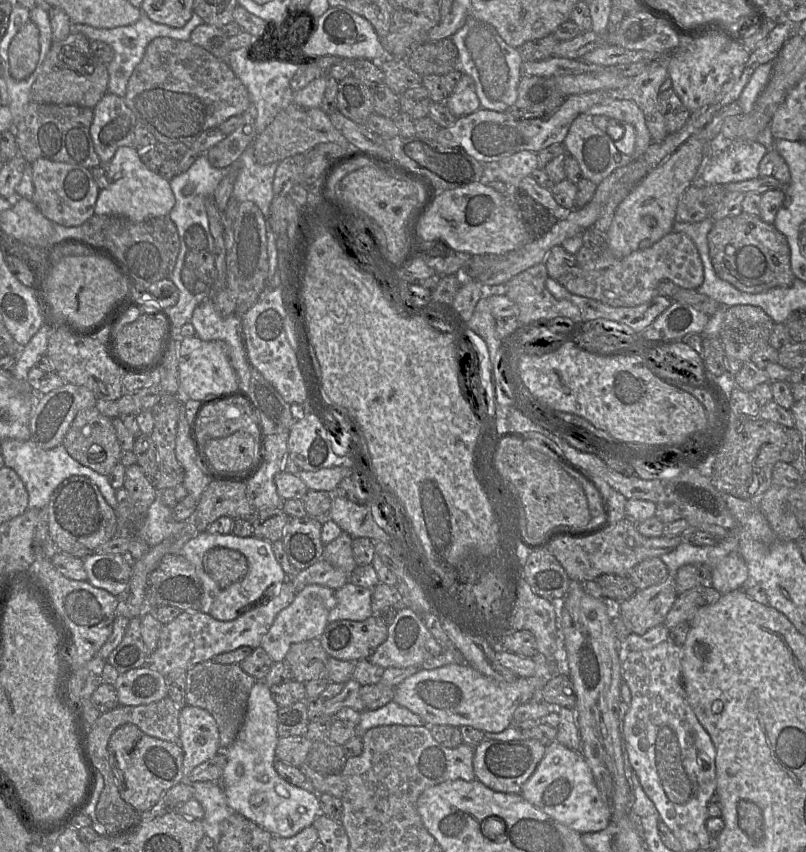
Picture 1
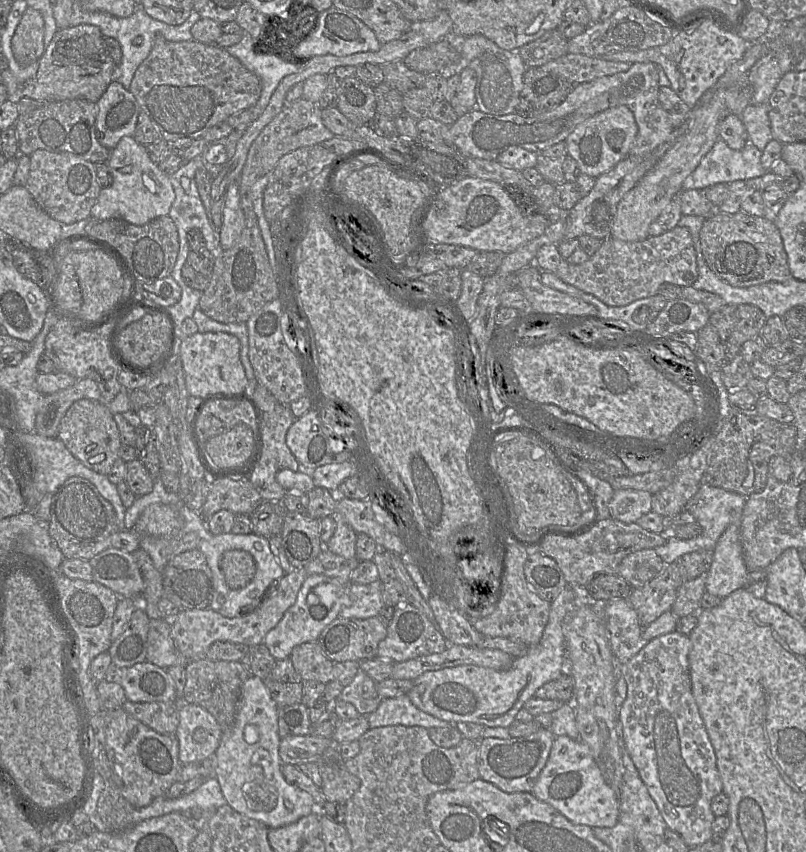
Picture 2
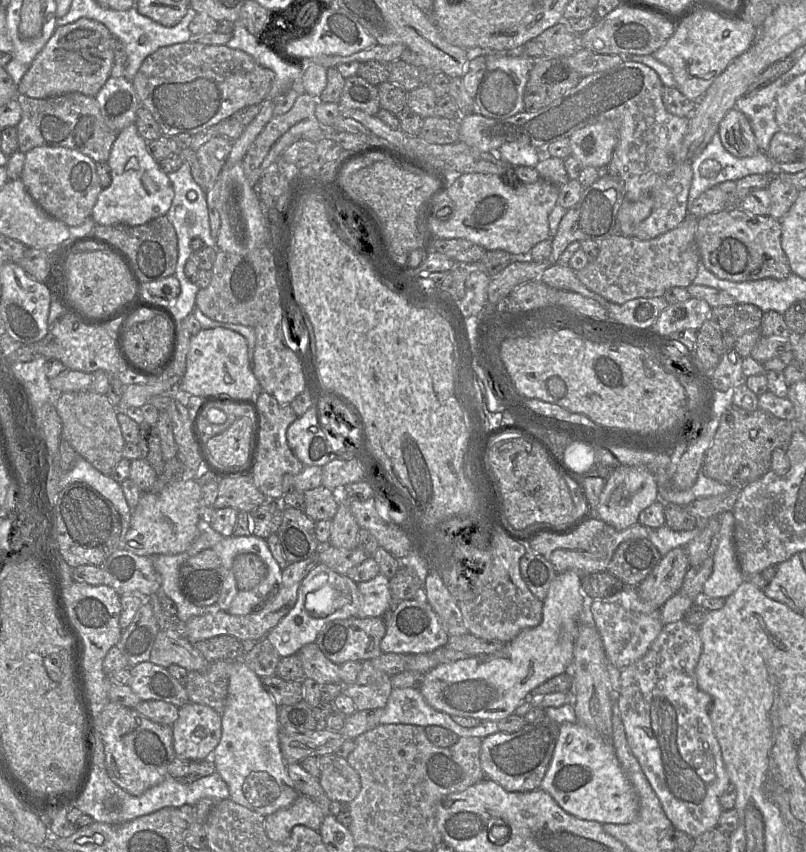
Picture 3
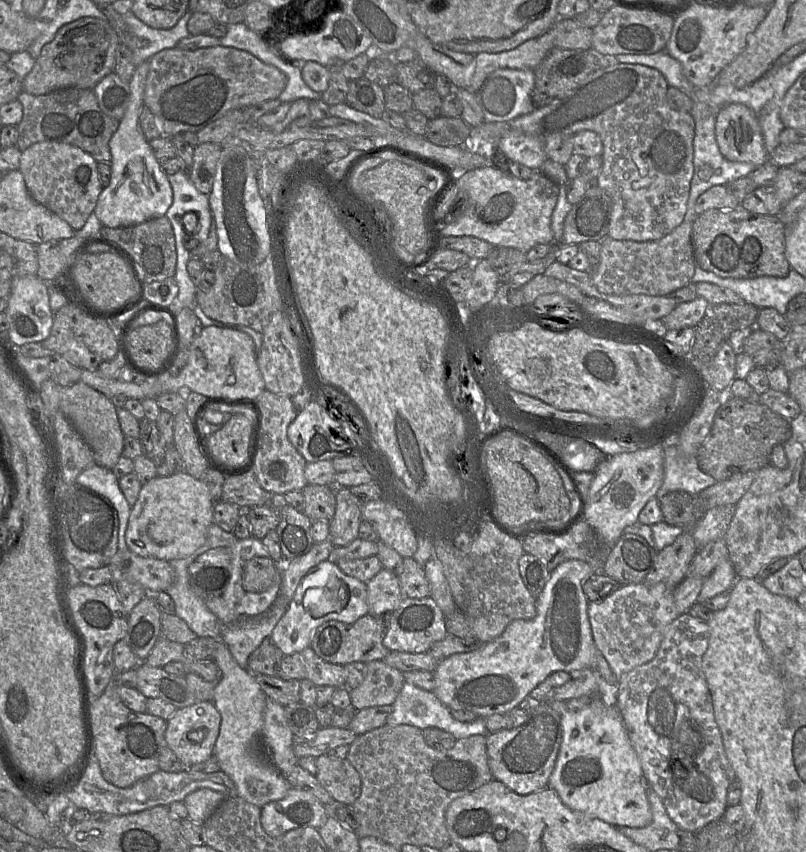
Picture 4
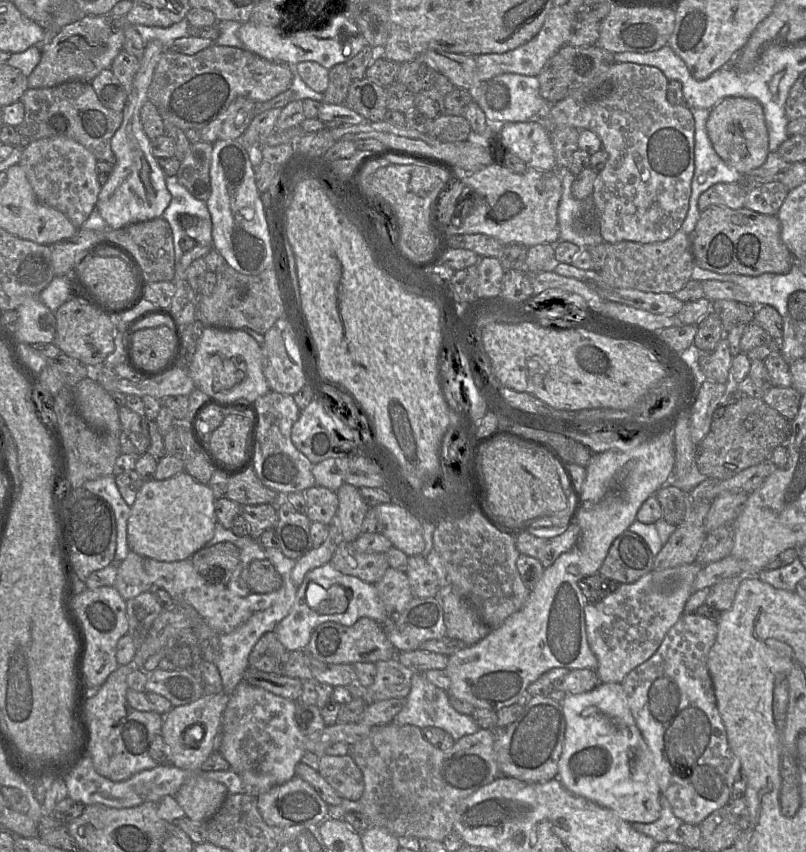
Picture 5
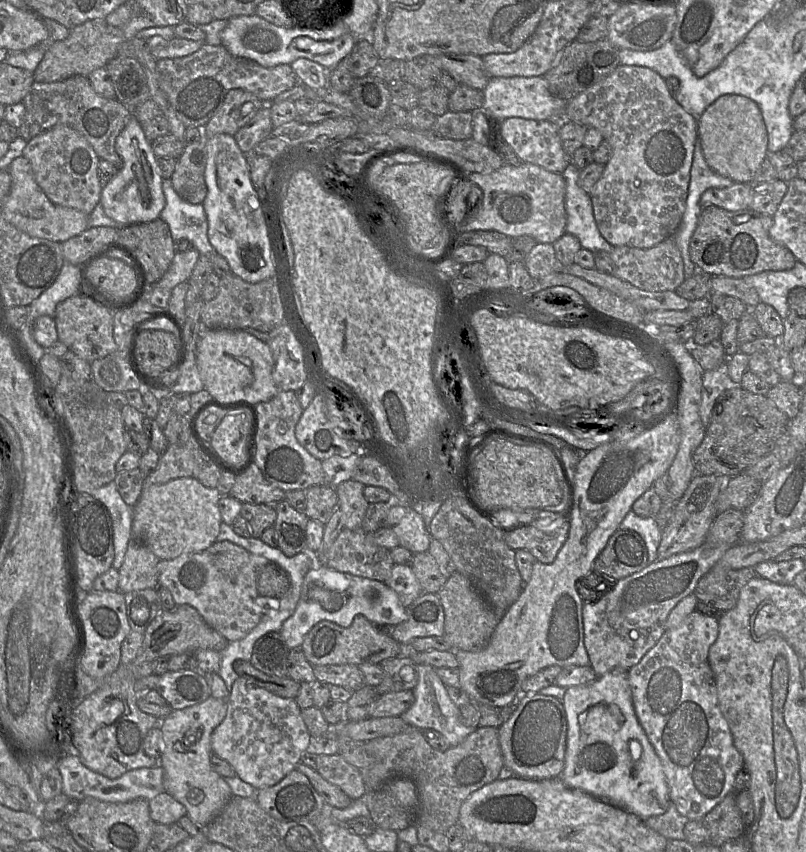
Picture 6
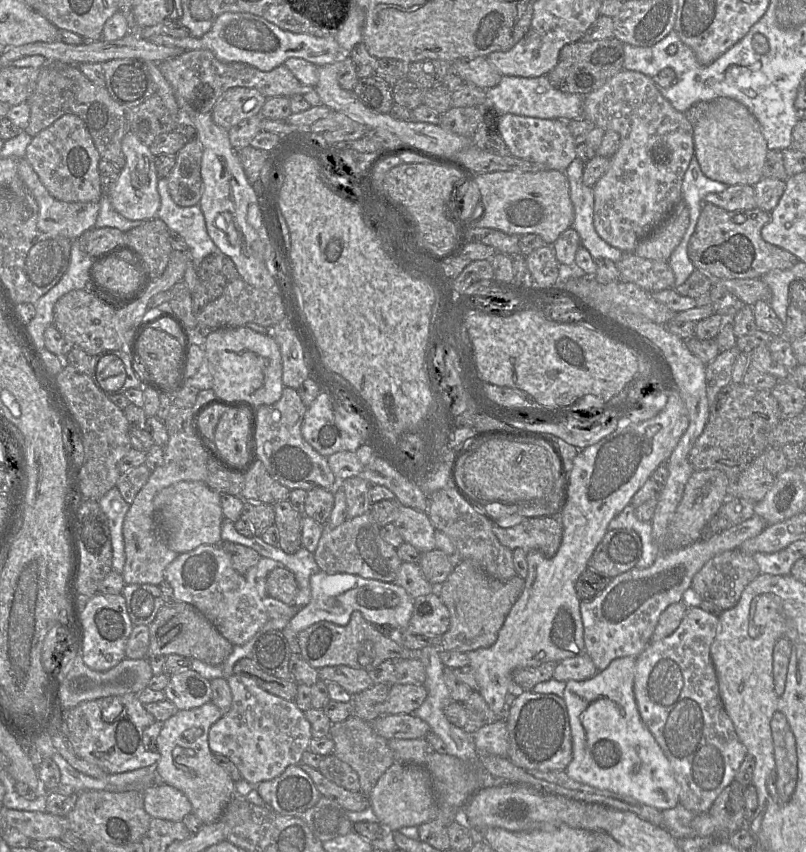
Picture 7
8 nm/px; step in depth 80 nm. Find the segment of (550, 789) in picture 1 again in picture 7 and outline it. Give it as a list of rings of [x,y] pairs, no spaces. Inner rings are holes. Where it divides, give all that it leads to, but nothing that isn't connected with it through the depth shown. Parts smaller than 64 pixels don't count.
[[[637,657],[614,659],[593,678],[566,682],[566,703],[572,735],[572,759],[565,768],[575,781],[630,796],[660,811],[679,804],[679,785],[669,760],[643,723],[634,696]]]

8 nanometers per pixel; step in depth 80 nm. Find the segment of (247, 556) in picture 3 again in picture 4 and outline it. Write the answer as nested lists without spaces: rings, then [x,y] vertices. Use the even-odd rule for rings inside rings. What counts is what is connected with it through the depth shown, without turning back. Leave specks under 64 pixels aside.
[[[253,557],[242,572],[242,587],[245,592],[259,593],[272,586],[276,574],[276,562],[272,558]]]

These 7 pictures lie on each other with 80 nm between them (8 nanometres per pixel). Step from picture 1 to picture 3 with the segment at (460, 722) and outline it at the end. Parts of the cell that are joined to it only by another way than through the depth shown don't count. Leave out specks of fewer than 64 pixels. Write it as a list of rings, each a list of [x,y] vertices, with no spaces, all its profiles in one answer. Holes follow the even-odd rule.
[[[571,570],[559,573],[543,600],[543,619],[538,626],[521,631],[497,652],[471,656],[431,669],[425,673],[420,692],[430,706],[450,716],[474,717],[481,721],[499,721],[514,714],[518,706],[530,697],[534,688],[567,671],[573,663],[574,645],[580,623],[584,622],[586,600],[582,592],[582,576]]]

